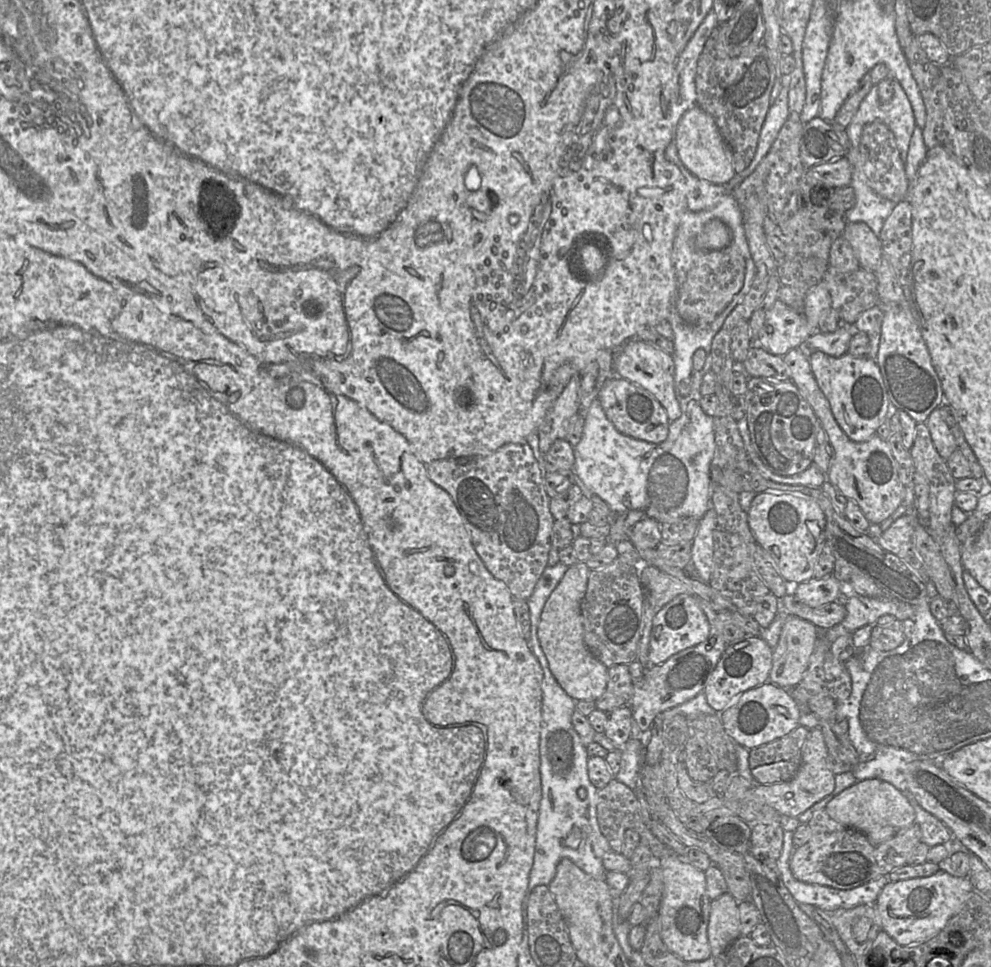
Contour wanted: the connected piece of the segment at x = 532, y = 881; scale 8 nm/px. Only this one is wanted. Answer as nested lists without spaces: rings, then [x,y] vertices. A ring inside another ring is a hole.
[[[560,562],[555,566],[547,566],[532,595],[527,599],[531,620],[529,648],[543,670],[539,752],[541,789],[542,794],[545,794],[541,797],[539,807],[542,812],[538,814],[535,851],[529,874],[529,891],[538,885],[548,887],[556,874],[559,861],[563,858],[569,859],[587,874],[605,881],[608,871],[603,866],[602,858],[613,852],[608,841],[601,833],[597,821],[598,789],[592,784],[588,776],[587,762],[589,755],[586,750],[586,743],[572,725],[576,700],[562,689],[552,675],[537,636],[543,607],[567,569],[568,567]],[[580,788],[586,791],[584,799],[580,799],[577,795],[577,790]]]

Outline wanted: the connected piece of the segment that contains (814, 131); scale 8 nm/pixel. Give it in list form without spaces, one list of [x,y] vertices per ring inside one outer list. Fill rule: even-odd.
[[[820,116],[805,123],[801,136],[801,159],[806,169],[846,157],[850,140],[846,131]]]

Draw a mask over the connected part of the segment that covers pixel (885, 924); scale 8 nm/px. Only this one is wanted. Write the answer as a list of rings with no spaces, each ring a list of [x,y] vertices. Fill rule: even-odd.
[[[940,869],[928,877],[889,882],[879,893],[875,904],[883,930],[898,944],[911,946],[924,943],[938,935],[960,911],[973,890],[969,877],[957,877]]]

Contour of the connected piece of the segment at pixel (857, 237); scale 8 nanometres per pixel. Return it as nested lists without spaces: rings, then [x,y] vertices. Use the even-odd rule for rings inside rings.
[[[864,222],[847,223],[843,236],[852,247],[860,267],[875,273],[883,256],[879,237]]]

